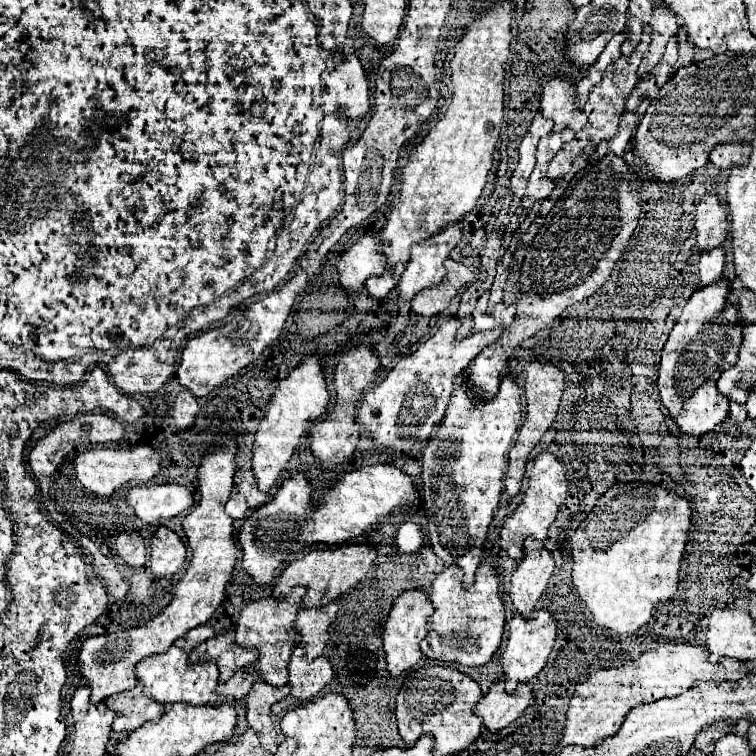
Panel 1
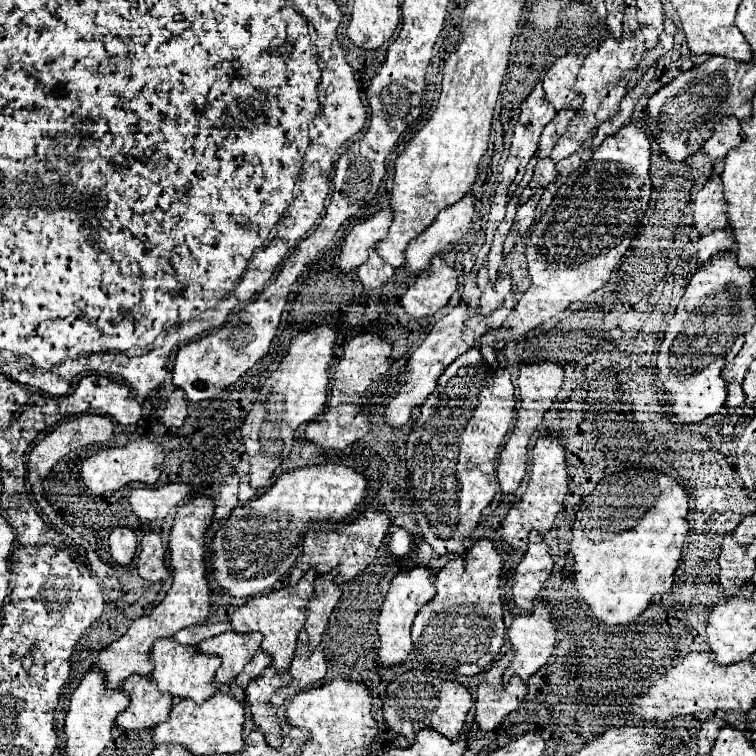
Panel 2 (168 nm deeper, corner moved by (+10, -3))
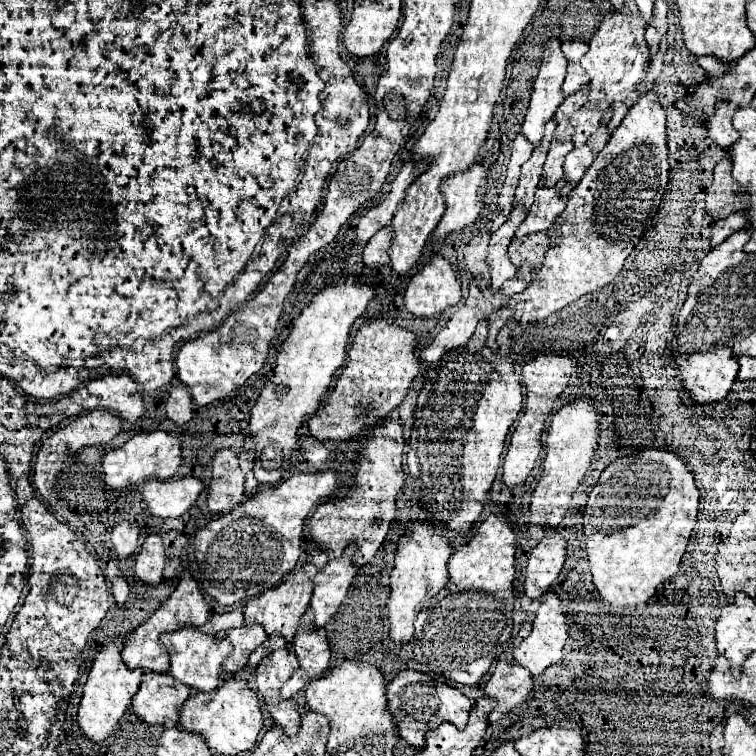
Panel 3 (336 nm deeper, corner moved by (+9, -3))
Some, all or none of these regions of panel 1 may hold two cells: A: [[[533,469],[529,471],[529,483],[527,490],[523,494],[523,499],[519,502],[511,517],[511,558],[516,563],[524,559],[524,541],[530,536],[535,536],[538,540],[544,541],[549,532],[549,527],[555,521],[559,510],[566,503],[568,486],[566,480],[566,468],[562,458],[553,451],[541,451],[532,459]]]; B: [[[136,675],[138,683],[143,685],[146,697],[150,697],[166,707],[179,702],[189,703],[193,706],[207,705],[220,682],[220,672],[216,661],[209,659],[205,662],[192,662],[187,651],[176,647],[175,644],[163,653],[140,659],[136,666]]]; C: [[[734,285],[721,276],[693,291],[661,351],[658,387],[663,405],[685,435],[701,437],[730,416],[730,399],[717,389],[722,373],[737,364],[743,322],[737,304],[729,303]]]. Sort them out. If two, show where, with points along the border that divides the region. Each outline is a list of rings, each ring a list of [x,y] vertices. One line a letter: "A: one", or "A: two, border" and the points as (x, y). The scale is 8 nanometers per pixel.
A: one
B: one
C: one

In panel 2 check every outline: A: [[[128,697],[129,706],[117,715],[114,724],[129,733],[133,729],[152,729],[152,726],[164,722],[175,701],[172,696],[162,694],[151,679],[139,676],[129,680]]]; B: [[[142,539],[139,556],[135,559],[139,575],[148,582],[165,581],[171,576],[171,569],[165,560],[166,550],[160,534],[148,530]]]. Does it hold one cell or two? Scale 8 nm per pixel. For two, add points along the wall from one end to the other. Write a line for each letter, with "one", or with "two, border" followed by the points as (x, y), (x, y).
A: one
B: one

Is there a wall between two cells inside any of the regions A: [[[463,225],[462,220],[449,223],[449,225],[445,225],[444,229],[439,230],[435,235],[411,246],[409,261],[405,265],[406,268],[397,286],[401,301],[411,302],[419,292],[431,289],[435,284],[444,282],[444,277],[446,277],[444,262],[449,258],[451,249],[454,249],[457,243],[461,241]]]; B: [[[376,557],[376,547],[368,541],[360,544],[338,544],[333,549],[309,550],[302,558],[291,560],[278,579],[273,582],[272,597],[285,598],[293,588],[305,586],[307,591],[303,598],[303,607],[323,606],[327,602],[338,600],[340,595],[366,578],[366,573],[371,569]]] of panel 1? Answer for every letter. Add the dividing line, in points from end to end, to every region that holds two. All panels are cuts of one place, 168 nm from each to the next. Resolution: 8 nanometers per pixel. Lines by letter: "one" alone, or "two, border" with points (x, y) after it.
A: one
B: one

